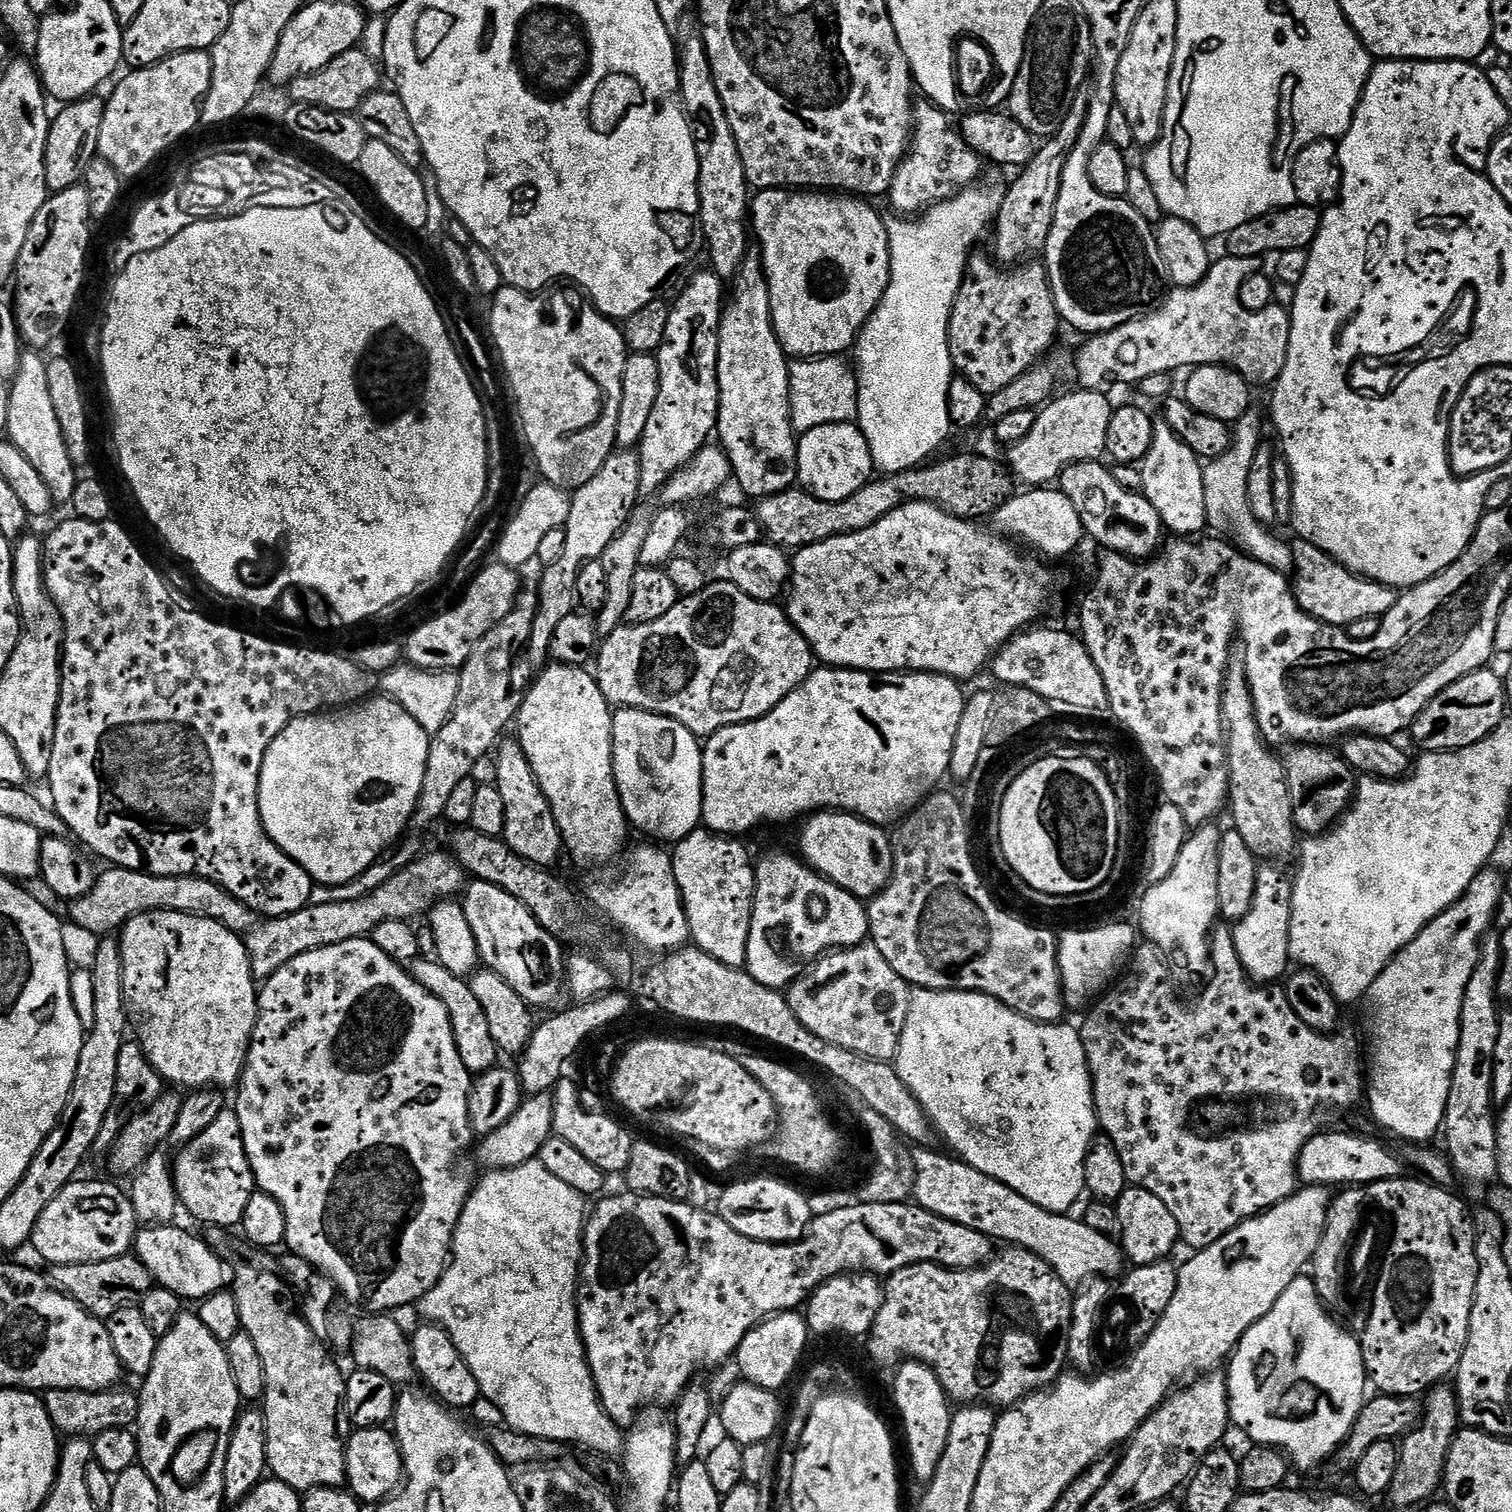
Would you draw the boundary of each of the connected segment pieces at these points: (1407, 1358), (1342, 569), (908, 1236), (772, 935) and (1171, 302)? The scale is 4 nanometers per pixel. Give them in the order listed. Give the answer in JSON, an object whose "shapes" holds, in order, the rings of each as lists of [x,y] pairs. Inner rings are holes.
{"shapes":[[[[1397,1178],[1395,1180],[1379,1180],[1373,1184],[1365,1186],[1352,1186],[1340,1197],[1333,1199],[1329,1203],[1327,1222],[1324,1227],[1324,1237],[1318,1242],[1318,1250],[1313,1256],[1310,1265],[1312,1279],[1315,1282],[1316,1292],[1320,1299],[1326,1304],[1331,1304],[1341,1298],[1342,1286],[1340,1284],[1340,1268],[1342,1266],[1342,1254],[1348,1250],[1352,1254],[1352,1282],[1350,1289],[1346,1292],[1346,1298],[1352,1302],[1350,1308],[1351,1331],[1358,1337],[1360,1348],[1364,1352],[1364,1368],[1368,1371],[1371,1383],[1374,1385],[1377,1393],[1385,1396],[1410,1396],[1419,1397],[1427,1393],[1433,1386],[1439,1385],[1443,1376],[1451,1377],[1455,1373],[1456,1367],[1460,1364],[1462,1354],[1466,1350],[1466,1338],[1470,1330],[1470,1314],[1472,1313],[1472,1303],[1476,1297],[1476,1279],[1480,1263],[1476,1257],[1476,1225],[1473,1217],[1470,1215],[1470,1208],[1463,1204],[1454,1193],[1448,1192],[1447,1187],[1429,1182],[1424,1178],[1415,1178],[1416,1180],[1404,1180]]],[[[1297,539],[1292,544],[1292,567],[1296,601],[1304,612],[1310,613],[1315,620],[1324,624],[1347,629],[1348,625],[1359,622],[1362,618],[1382,618],[1396,605],[1398,592],[1395,587],[1357,576],[1346,565],[1339,564],[1333,556],[1326,555],[1318,550],[1318,546],[1305,540]]],[[[621,1191],[621,1196],[608,1196],[595,1201],[596,1209],[589,1211],[584,1226],[582,1241],[582,1259],[580,1262],[580,1285],[576,1287],[576,1309],[580,1319],[580,1337],[584,1343],[584,1353],[590,1366],[590,1374],[594,1380],[596,1393],[604,1413],[621,1428],[628,1430],[637,1423],[638,1415],[643,1408],[651,1404],[675,1405],[680,1395],[688,1389],[689,1384],[703,1368],[716,1368],[723,1360],[731,1361],[735,1357],[738,1346],[750,1330],[757,1328],[769,1316],[780,1312],[791,1312],[799,1309],[808,1297],[821,1288],[827,1280],[845,1274],[891,1274],[909,1268],[912,1264],[941,1264],[944,1268],[979,1268],[987,1264],[994,1255],[993,1241],[978,1230],[970,1230],[966,1226],[958,1226],[958,1222],[950,1222],[941,1216],[935,1216],[912,1202],[900,1204],[854,1204],[849,1209],[835,1210],[832,1214],[817,1216],[808,1225],[803,1240],[793,1240],[791,1244],[768,1244],[765,1240],[746,1238],[738,1234],[715,1211],[703,1212],[695,1208],[692,1202],[683,1200],[667,1200],[657,1196],[637,1196],[635,1192]]],[[[780,852],[755,865],[756,901],[746,970],[762,986],[777,990],[787,989],[825,954],[857,948],[869,939],[865,901],[813,872],[803,859],[793,856]]],[[[1221,256],[1206,278],[1193,288],[1173,287],[1159,307],[1139,320],[1131,320],[1109,332],[1089,335],[1085,339],[1088,341],[1076,352],[1076,380],[1080,383],[1077,385],[1085,392],[1104,392],[1111,384],[1136,384],[1163,372],[1176,372],[1179,368],[1191,370],[1207,364],[1235,368],[1252,386],[1275,385],[1290,350],[1289,309],[1273,306],[1257,312],[1246,310],[1238,298],[1238,290],[1250,274],[1261,271],[1261,261]]]]}

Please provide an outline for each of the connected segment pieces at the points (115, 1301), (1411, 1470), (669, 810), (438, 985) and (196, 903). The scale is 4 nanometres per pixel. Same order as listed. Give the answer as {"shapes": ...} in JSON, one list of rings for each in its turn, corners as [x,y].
{"shapes":[[[[135,1255],[110,1258],[106,1262],[89,1264],[57,1264],[51,1269],[51,1287],[64,1292],[78,1306],[82,1306],[92,1316],[107,1322],[120,1308],[127,1308],[143,1300],[144,1295],[153,1288],[152,1276],[144,1269]]],[[[1436,1386],[1427,1393],[1422,1404],[1422,1419],[1407,1436],[1403,1437],[1400,1449],[1400,1469],[1394,1474],[1390,1489],[1392,1504],[1396,1508],[1412,1508],[1431,1501],[1441,1487],[1444,1478],[1444,1463],[1456,1437],[1460,1423],[1460,1406],[1451,1387]]],[[[637,708],[619,709],[612,717],[612,765],[614,766],[614,774],[616,775],[620,804],[624,807],[626,815],[628,815],[629,825],[635,831],[637,828],[638,831],[645,832],[648,835],[645,837],[651,838],[656,842],[664,842],[660,840],[675,842],[686,838],[692,832],[695,832],[697,828],[701,827],[702,806],[704,805],[704,754],[701,741],[690,730],[686,730],[686,726],[682,726],[682,722],[678,722],[674,718],[659,716],[646,710],[638,710]]],[[[417,958],[412,961],[410,971],[415,980],[442,1002],[448,1011],[452,1023],[454,1042],[458,1046],[458,1054],[462,1054],[462,1062],[466,1070],[473,1074],[488,1072],[497,1067],[498,1049],[494,1038],[490,1038],[490,1026],[486,1023],[486,1014],[482,1014],[482,1005],[474,998],[471,983],[463,976],[450,974],[446,966],[442,966],[435,958]]],[[[105,867],[94,886],[82,898],[71,901],[72,920],[84,932],[104,938],[124,927],[124,923],[143,912],[181,912],[218,921],[231,932],[246,934],[252,929],[254,914],[234,894],[201,876],[151,876],[129,868]]]]}

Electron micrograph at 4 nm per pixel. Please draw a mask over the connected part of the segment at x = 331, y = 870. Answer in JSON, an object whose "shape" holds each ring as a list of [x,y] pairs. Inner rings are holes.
{"shape":[[[383,694],[335,710],[321,710],[312,716],[294,718],[294,722],[290,722],[286,730],[274,738],[274,742],[270,742],[260,767],[258,810],[266,834],[291,860],[298,862],[298,866],[302,866],[302,870],[306,870],[306,874],[310,874],[317,885],[348,884],[351,880],[358,879],[403,834],[404,827],[412,824],[412,816],[416,812],[416,803],[422,790],[422,778],[426,778],[429,743],[430,733],[418,726],[418,722],[414,722],[414,718],[410,718],[410,714],[406,714],[398,702],[389,700]]]}

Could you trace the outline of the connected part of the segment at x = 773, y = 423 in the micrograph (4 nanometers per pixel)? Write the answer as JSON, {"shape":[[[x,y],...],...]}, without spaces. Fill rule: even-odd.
{"shape":[[[745,258],[742,266],[738,270],[736,279],[730,288],[730,299],[720,317],[720,337],[718,338],[718,386],[720,387],[720,409],[716,419],[716,432],[720,440],[719,447],[724,449],[728,455],[728,461],[732,467],[732,475],[735,483],[740,483],[740,488],[748,496],[763,498],[773,496],[779,492],[785,492],[787,488],[793,487],[797,483],[796,479],[796,446],[798,443],[797,433],[792,430],[792,407],[788,399],[790,398],[790,360],[784,348],[780,344],[780,339],[776,336],[776,328],[772,324],[772,311],[770,310],[770,294],[768,293],[768,280],[764,276],[764,265],[759,259]]]}

